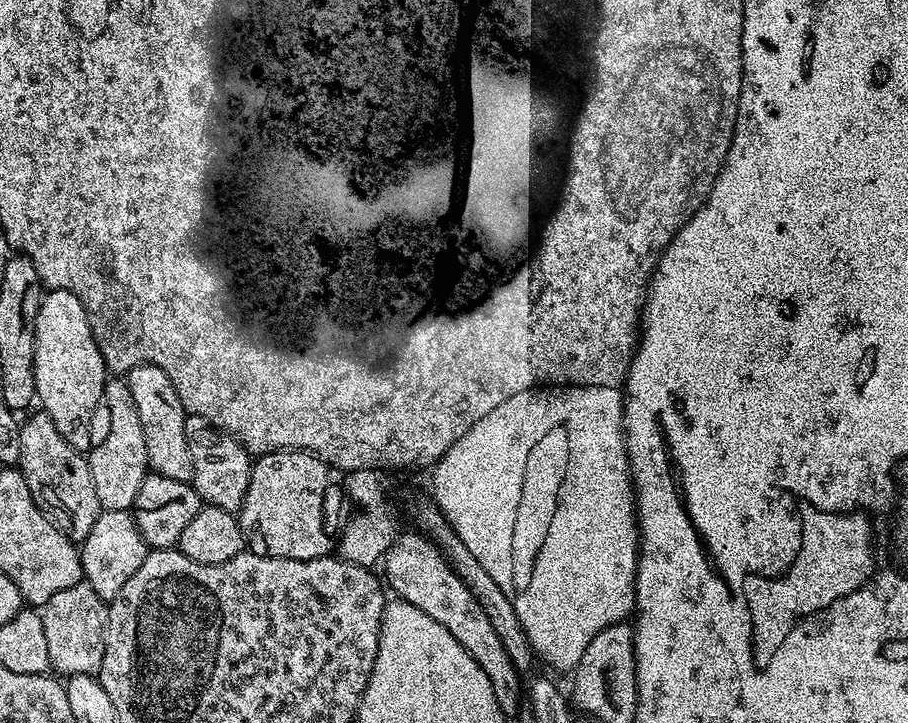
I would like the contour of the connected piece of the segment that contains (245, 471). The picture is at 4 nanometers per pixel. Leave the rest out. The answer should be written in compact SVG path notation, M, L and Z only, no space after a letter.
M186 415L186 438L192 459L192 489L204 504L213 504L227 512L239 513L250 486L253 457L227 432L220 431L206 418Z

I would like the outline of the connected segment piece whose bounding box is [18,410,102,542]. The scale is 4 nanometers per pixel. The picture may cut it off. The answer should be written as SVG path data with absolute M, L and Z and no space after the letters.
M36 410L29 420L25 419L20 426L22 434L22 454L20 455L19 470L26 478L26 486L30 486L30 494L42 510L42 514L50 523L62 534L66 534L73 542L83 542L86 534L90 534L94 522L98 522L101 514L101 506L98 502L98 493L94 491L94 477L90 475L90 466L85 453L78 451L62 434L58 434L58 426L54 426L54 418L46 414L43 410Z

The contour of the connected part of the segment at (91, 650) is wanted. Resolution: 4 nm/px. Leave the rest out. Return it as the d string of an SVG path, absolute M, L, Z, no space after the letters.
M81 582L70 586L70 590L62 590L50 598L50 602L43 605L42 615L46 626L46 646L50 649L50 662L61 677L96 676L102 666L104 657L104 639L108 629L108 604L98 594L94 594L92 587Z

